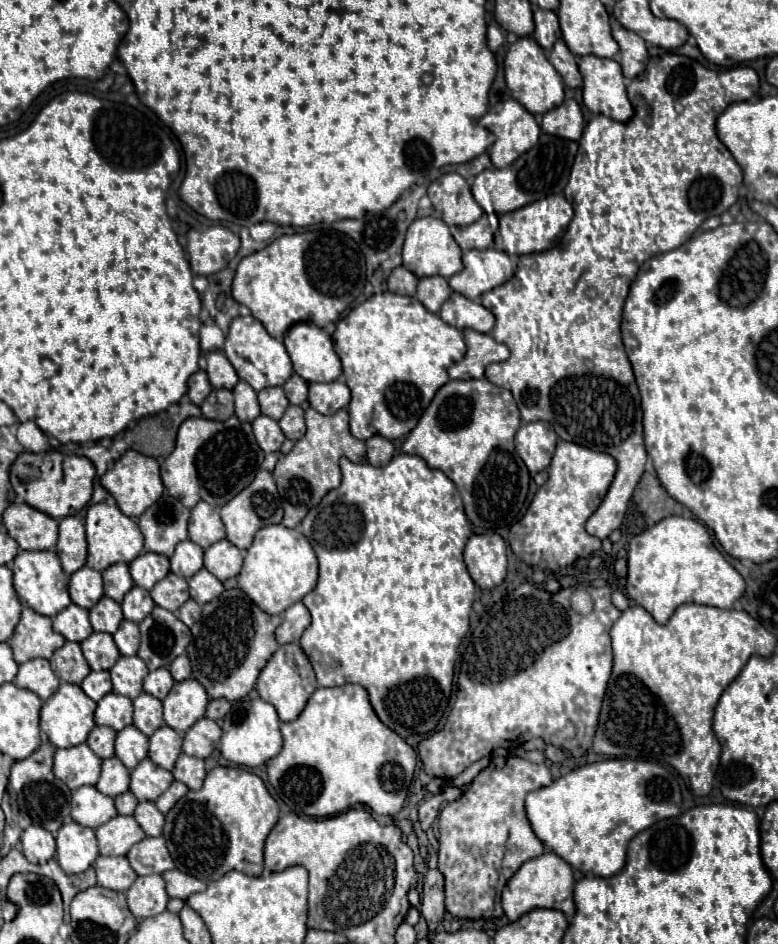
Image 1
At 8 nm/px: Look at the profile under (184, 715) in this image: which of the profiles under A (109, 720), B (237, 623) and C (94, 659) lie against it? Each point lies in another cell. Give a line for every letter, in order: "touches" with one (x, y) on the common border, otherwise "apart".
A: apart
B: touches (201, 686)
C: apart

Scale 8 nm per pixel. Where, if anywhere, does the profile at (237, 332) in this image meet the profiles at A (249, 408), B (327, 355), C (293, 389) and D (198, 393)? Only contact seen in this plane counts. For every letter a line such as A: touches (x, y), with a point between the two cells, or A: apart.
A: touches (249, 384)
B: touches (288, 355)
C: touches (287, 379)
D: apart

